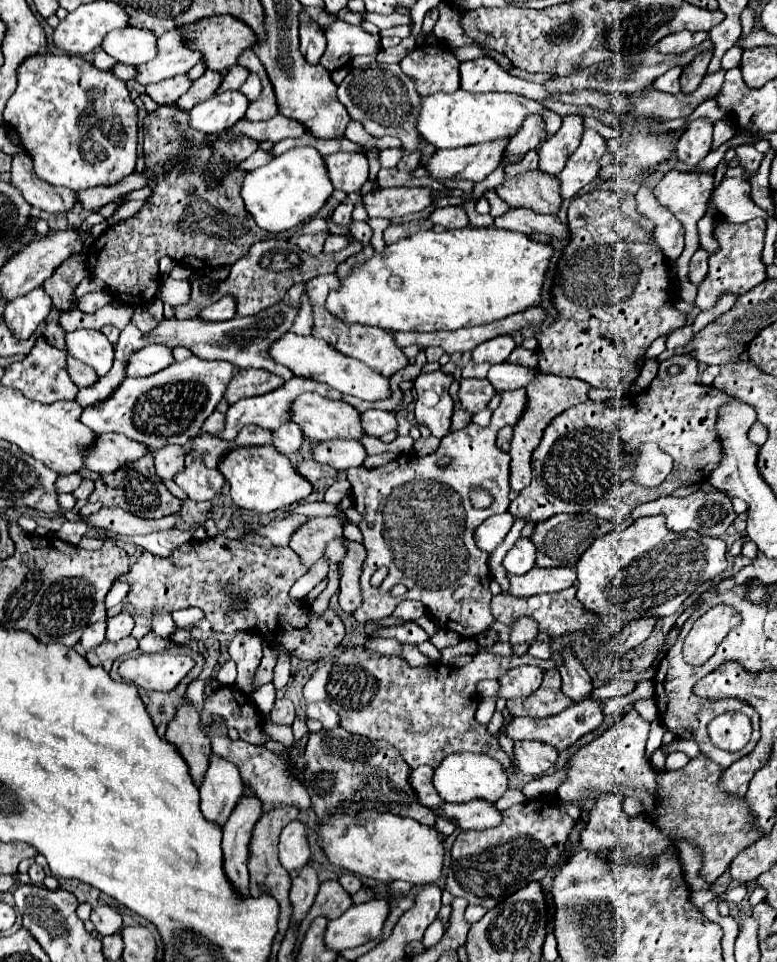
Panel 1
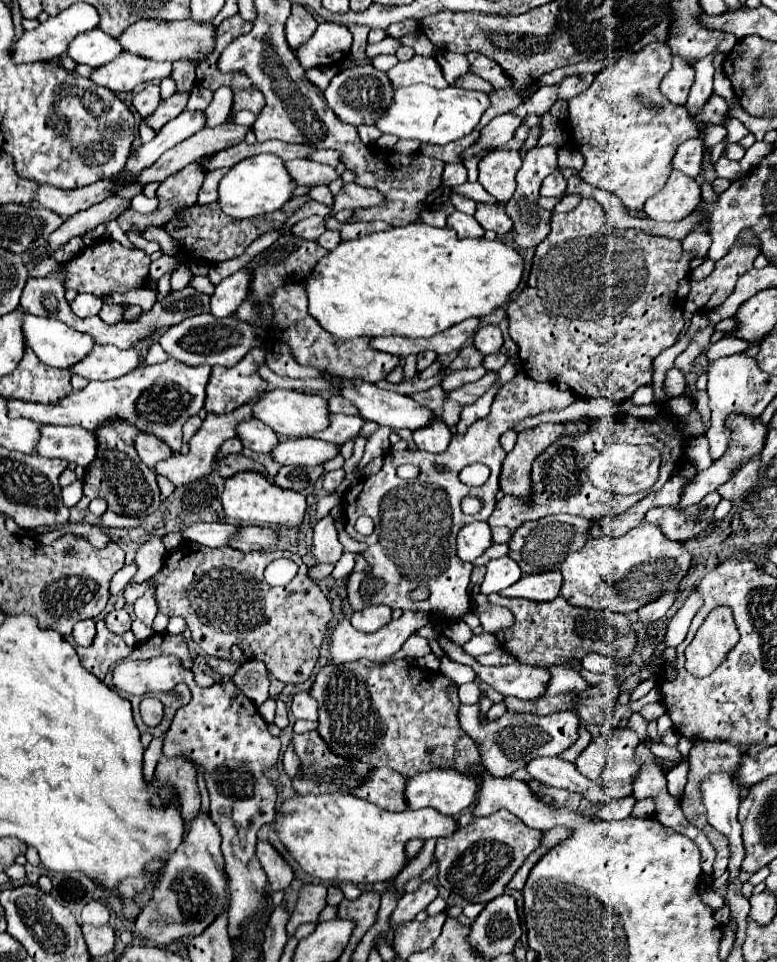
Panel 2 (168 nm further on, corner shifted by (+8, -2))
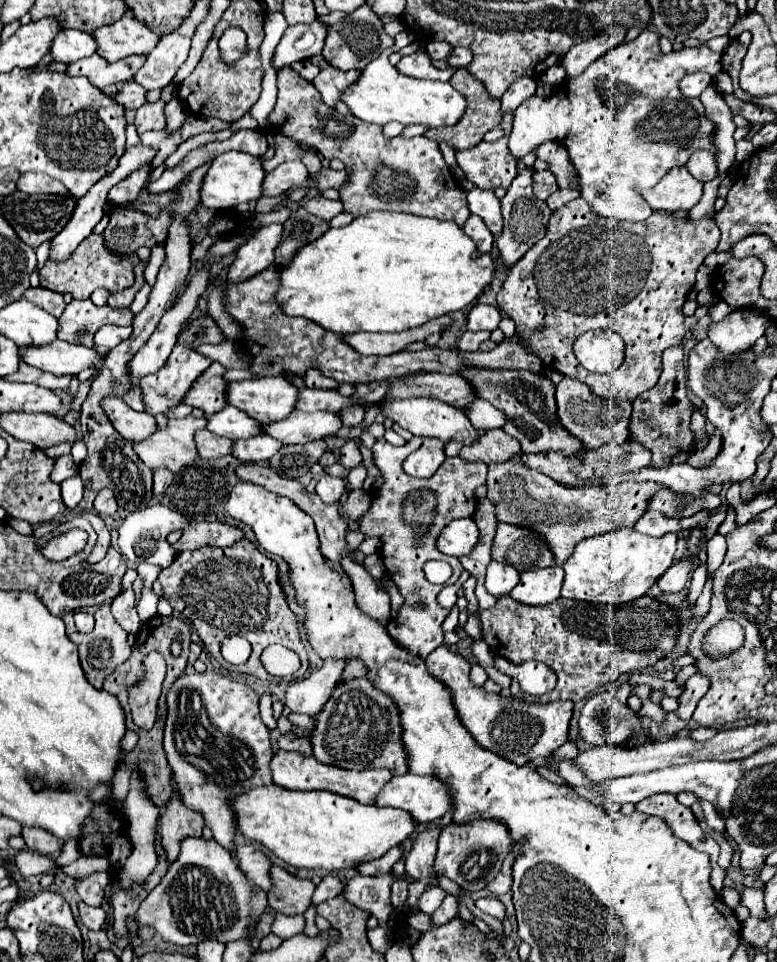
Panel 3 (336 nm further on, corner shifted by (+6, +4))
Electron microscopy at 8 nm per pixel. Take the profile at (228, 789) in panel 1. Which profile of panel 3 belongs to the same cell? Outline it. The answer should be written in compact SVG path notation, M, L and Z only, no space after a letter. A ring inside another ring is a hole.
M185 839L185 843L181 843L181 855L169 865L163 881L141 903L137 915L141 923L153 925L165 941L175 945L199 945L207 939L229 943L247 937L261 921L265 907L265 891L253 887L253 883L241 875L225 847L217 841ZM253 913L259 915L251 927Z

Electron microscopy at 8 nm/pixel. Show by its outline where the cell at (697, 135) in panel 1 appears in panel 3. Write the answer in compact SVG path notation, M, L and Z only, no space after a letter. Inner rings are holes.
M695 151L691 155L691 159L687 161L687 169L689 169L689 173L695 175L695 179L699 179L703 183L711 181L719 175L717 161L715 161L711 151Z

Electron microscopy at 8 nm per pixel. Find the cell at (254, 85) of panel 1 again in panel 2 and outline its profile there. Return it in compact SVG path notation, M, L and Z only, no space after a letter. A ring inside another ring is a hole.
M219 87L215 91L213 101L205 109L207 113L207 127L215 127L227 121L227 115L231 113L233 107L233 89L231 87Z

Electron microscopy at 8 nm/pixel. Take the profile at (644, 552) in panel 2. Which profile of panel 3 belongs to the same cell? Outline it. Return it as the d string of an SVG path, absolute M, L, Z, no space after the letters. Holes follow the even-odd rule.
M621 529L585 539L575 547L571 559L563 565L565 581L561 597L603 605L619 605L643 597L651 585L671 567L675 551L677 533L655 539L641 535L635 529Z

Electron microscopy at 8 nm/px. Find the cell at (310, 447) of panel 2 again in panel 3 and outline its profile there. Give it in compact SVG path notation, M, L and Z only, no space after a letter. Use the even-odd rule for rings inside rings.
M255 435L249 439L233 441L231 455L239 463L259 463L259 461L267 461L281 447L283 443L277 443L277 439L269 439L269 435Z

